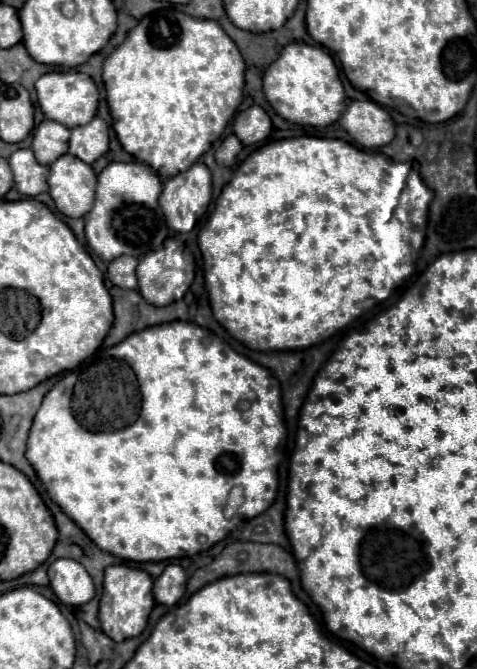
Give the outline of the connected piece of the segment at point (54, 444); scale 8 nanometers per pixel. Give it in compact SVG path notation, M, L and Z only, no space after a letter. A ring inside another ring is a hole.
M168 322L158 324L152 328L144 328L140 332L130 334L120 344L106 348L106 358L94 360L92 364L84 366L78 374L76 382L76 370L68 372L46 396L40 406L40 410L34 416L34 424L30 428L28 436L28 450L26 458L36 470L42 486L50 494L50 498L60 506L60 510L72 518L86 534L88 538L104 552L110 552L122 560L132 562L162 562L170 558L192 557L202 550L212 548L220 540L224 540L240 520L254 518L262 514L276 498L278 490L276 446L280 444L282 436L286 434L284 418L282 418L282 396L280 396L280 384L272 376L270 370L264 366L252 362L250 358L238 354L230 348L224 340L214 336L202 326L196 326L192 322ZM234 486L244 488L244 504L238 508L234 518L224 516L224 506L228 500L228 494Z

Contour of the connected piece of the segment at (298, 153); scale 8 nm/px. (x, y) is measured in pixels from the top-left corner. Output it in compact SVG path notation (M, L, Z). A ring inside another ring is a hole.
M298 136L298 138L286 138L286 140L264 144L236 168L234 178L228 182L228 190L224 186L222 194L216 200L214 212L211 213L198 236L198 246L204 258L206 290L210 296L214 318L238 342L242 342L250 350L260 350L260 352L308 348L326 340L318 336L330 338L338 330L346 328L352 320L356 320L366 308L370 308L372 300L374 302L386 300L392 294L392 290L414 273L415 261L425 241L424 228L427 224L430 200L432 200L432 190L422 182L419 165L416 162L394 162L386 154L362 150L344 140L334 140L334 138Z

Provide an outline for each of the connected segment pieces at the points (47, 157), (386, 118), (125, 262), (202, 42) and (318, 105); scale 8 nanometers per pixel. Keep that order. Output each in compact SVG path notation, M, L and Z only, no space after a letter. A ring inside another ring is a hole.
M44 120L34 130L34 142L32 142L34 156L38 158L38 162L42 162L42 166L50 166L56 158L68 152L68 140L70 130L66 126L54 120Z
M352 100L338 122L364 148L380 148L394 138L390 114L372 100Z
M122 256L122 258L116 258L114 262L108 264L108 278L114 286L118 288L136 288L136 266L138 266L138 260L136 258L130 258L130 256Z
M168 8L154 12L128 32L126 40L104 60L102 80L112 126L122 148L138 162L146 162L160 178L186 172L212 142L218 140L242 102L244 58L232 38L214 20L200 20L186 12Z
M290 42L282 48L282 54L278 56L278 60L272 62L264 72L262 92L278 116L282 116L284 120L288 120L292 124L300 124L300 126L328 126L328 124L336 122L340 118L342 110L346 108L344 88L338 78L338 68L336 68L332 56L328 52L324 52L322 48L308 46L302 42Z

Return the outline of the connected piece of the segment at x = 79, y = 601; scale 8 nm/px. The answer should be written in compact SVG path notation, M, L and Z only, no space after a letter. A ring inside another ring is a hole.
M58 558L48 566L50 586L58 600L68 606L82 606L94 598L94 582L86 568L72 558Z

